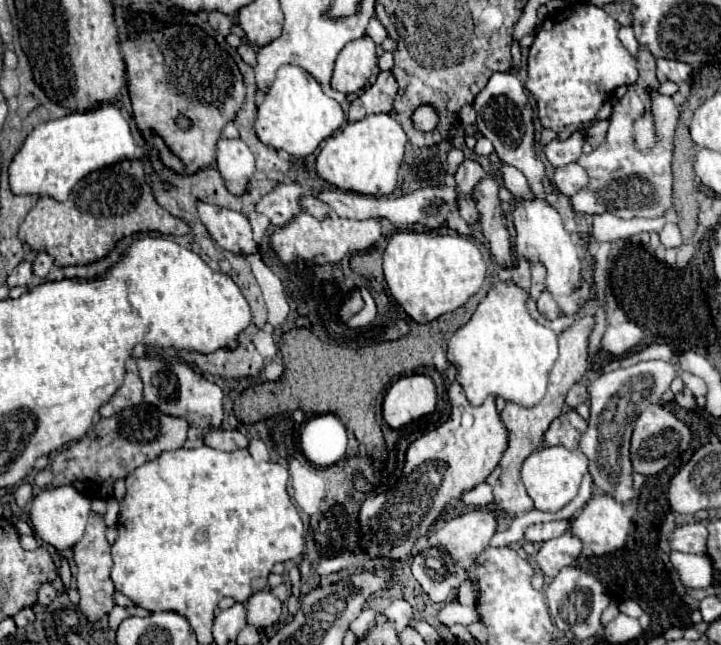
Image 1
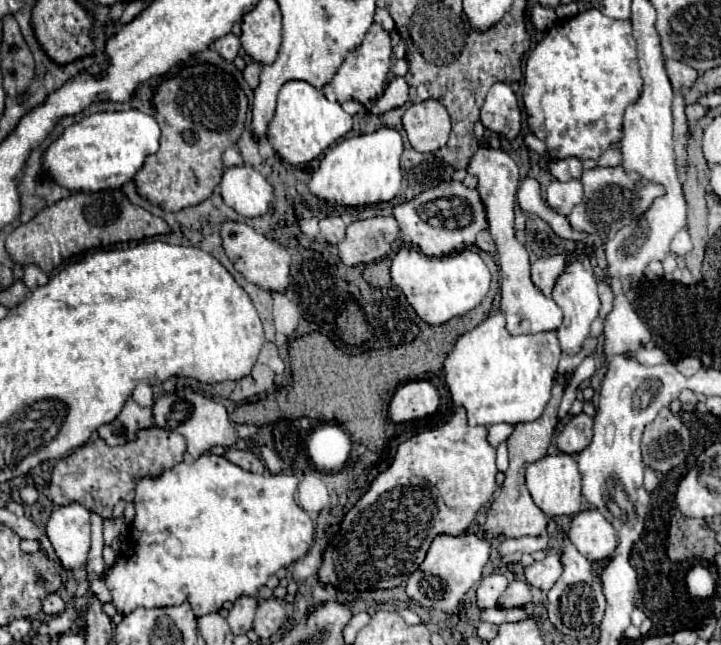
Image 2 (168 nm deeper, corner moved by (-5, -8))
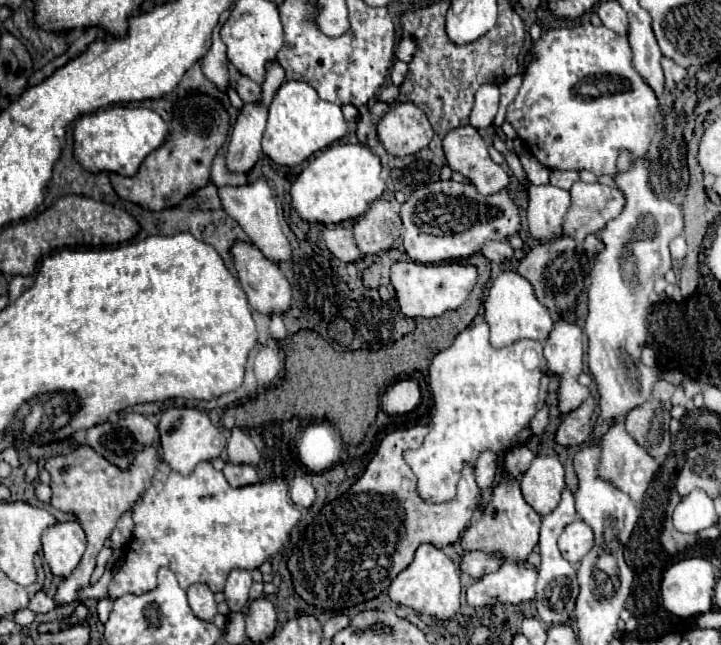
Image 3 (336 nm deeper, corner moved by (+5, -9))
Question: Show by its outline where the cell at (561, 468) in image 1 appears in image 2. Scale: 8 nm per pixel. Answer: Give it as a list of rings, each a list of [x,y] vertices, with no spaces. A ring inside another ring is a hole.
[[[570,454],[544,456],[538,462],[532,462],[526,470],[526,486],[532,494],[532,500],[548,518],[570,516],[580,510],[580,500],[582,500],[580,480],[582,476],[578,472],[578,464]]]

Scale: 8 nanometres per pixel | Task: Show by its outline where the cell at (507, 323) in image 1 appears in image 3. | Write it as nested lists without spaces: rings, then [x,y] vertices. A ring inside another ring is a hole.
[[[482,321],[480,325],[466,327],[462,333],[456,335],[454,343],[448,349],[434,355],[428,375],[428,383],[432,387],[434,397],[432,427],[420,449],[404,453],[406,463],[418,477],[418,491],[424,499],[432,503],[452,499],[456,495],[456,483],[460,479],[462,463],[474,465],[478,453],[484,449],[502,451],[504,445],[508,445],[516,437],[516,433],[520,433],[530,423],[530,419],[536,415],[536,401],[544,371],[546,359],[542,355],[540,341],[520,339],[502,349],[496,349],[490,345],[490,327],[486,321]]]

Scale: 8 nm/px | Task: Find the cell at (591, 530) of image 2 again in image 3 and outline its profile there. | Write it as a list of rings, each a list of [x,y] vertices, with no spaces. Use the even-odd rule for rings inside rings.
[[[576,519],[570,525],[566,525],[566,529],[558,539],[558,549],[562,551],[564,559],[568,559],[570,563],[582,561],[582,557],[592,547],[594,547],[594,533],[588,527],[588,523],[584,523],[582,519]]]

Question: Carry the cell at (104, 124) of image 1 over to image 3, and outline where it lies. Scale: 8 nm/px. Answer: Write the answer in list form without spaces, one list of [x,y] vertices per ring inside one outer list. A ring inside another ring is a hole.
[[[108,107],[98,113],[82,115],[74,123],[74,159],[88,173],[118,173],[124,177],[134,177],[144,157],[160,147],[166,135],[166,123],[150,109]]]

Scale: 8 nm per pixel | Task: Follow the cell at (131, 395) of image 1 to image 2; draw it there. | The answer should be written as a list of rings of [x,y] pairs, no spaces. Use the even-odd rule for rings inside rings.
[[[134,400],[126,402],[126,406],[122,408],[122,412],[118,416],[118,422],[124,428],[124,432],[118,432],[118,434],[100,434],[100,438],[108,446],[122,446],[126,442],[134,442],[138,430],[146,430],[146,428],[150,428],[154,424],[152,422],[152,410],[142,408]]]

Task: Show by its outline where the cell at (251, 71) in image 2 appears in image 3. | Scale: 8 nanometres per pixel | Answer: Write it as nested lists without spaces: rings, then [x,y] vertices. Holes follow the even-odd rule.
[[[240,75],[238,83],[236,83],[236,91],[244,103],[254,103],[256,99],[260,99],[260,85],[254,83],[246,75]]]

